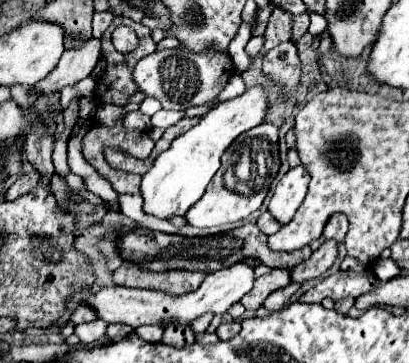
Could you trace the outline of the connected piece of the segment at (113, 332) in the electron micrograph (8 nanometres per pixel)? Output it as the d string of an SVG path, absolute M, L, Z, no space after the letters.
M109 324L106 330L106 335L109 339L113 341L119 341L119 339L123 339L127 337L133 331L133 328L129 325L125 324Z

